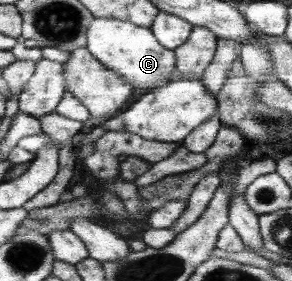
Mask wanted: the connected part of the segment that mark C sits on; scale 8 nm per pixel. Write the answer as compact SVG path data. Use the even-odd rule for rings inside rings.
M93 17L86 38L86 47L94 58L104 63L110 70L117 71L132 86L150 90L169 84L170 72L174 70L174 64L176 64L175 50L162 46L150 29L115 18Z

